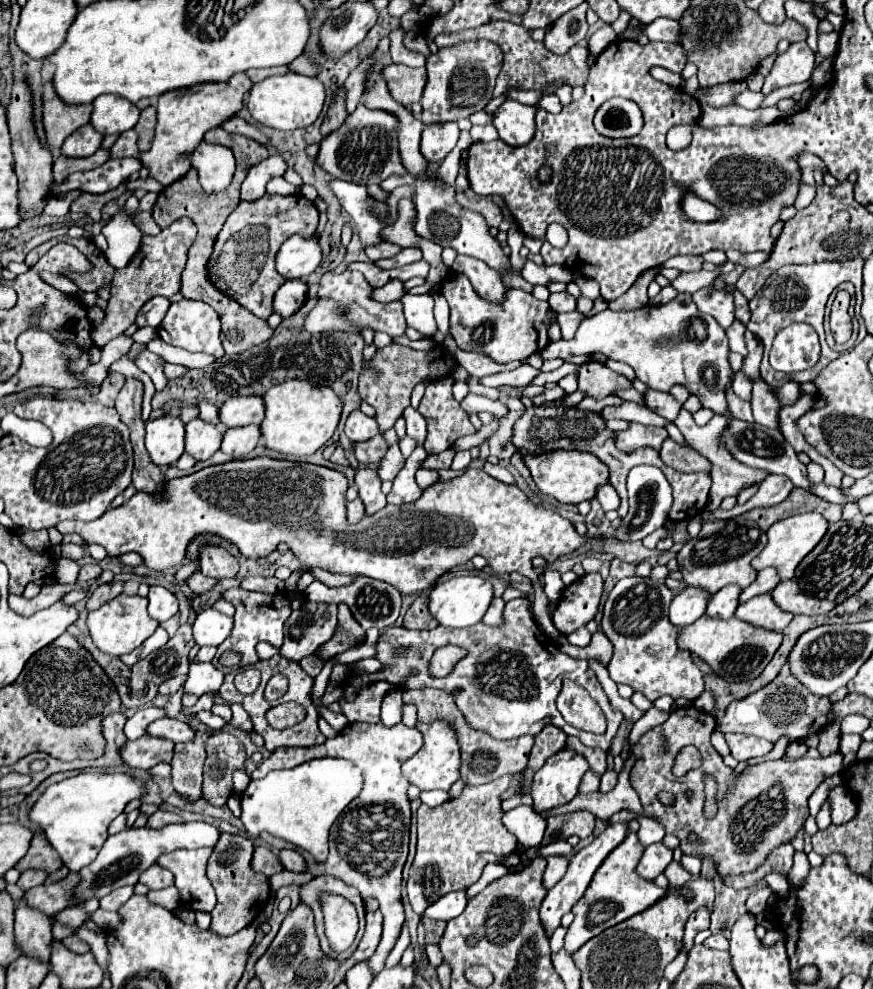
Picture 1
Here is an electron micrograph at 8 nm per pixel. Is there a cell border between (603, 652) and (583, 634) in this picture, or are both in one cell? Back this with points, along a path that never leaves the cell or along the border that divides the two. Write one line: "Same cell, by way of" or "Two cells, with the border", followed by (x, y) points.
Two cells, with the border (566, 636), (567, 645), (586, 647), (591, 642), (592, 635)

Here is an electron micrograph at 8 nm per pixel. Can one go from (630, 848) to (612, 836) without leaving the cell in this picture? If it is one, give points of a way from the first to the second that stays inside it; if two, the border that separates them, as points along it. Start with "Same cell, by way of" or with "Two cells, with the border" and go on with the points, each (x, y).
Two cells, with the border (574, 906), (585, 894), (593, 875), (601, 866), (601, 863), (603, 863), (605, 857), (608, 857), (609, 853), (625, 840), (628, 832)

